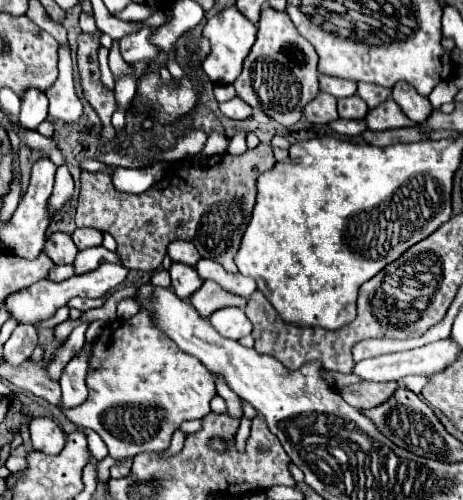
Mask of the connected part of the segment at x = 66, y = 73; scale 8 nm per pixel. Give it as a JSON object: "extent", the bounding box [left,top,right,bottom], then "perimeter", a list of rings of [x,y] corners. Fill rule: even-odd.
{"extent":[45,44,83,124],"perimeter":[[[69,44],[59,45],[58,56],[59,78],[45,92],[49,98],[49,118],[59,124],[77,124],[83,116],[83,102],[75,90]]]}

